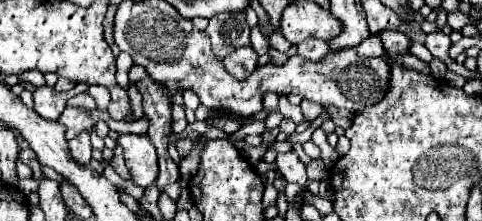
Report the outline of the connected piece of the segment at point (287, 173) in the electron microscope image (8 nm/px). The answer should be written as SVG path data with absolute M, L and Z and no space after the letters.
M295 151L279 153L275 161L279 165L279 173L289 183L297 183L297 185L305 185L307 183L307 175L305 175L307 165L297 157Z

